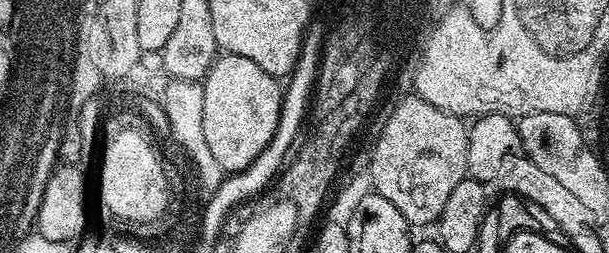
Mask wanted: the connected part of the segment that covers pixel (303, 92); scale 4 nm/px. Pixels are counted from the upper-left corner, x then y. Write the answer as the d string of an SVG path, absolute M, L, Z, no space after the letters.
M310 24L302 36L300 55L293 66L293 71L290 73L286 85L284 86L281 98L280 119L277 124L275 135L269 141L267 147L258 155L246 168L238 173L238 180L243 181L259 181L260 185L268 188L276 177L282 172L289 152L292 147L297 147L303 143L305 138L304 130L299 130L305 119L305 109L309 107L311 94L317 80L317 70L319 69L320 54L322 48L322 40L324 38L324 26Z

